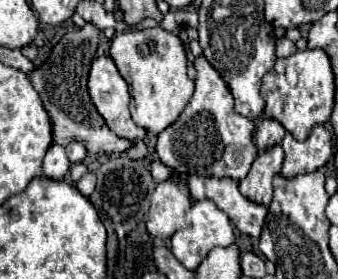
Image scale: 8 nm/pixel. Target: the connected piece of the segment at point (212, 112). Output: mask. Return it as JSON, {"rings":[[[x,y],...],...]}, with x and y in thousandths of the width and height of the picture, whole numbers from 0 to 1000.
{"rings":[[[607,204],[577,211],[577,247],[577,333],[559,376],[530,427],[464,491],[459,541],[470,577],[530,620],[571,620],[571,599],[595,599],[624,634],[683,634],[713,649],[760,563],[760,527],[749,513],[754,434],[689,398],[689,341],[678,333],[678,312]]]}

